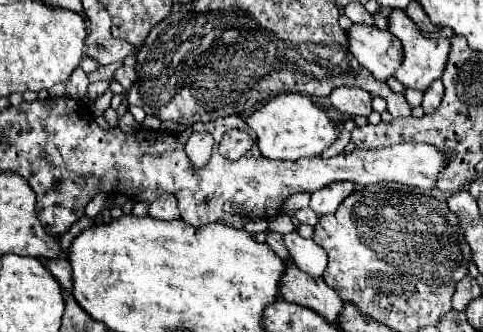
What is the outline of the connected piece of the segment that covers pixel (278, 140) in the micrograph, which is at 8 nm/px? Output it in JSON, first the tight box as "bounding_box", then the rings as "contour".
{"bounding_box":[245,94,339,160],"contour":[[[279,94],[253,112],[245,122],[257,134],[257,146],[269,160],[299,160],[319,156],[339,136],[329,116],[305,94]]]}

